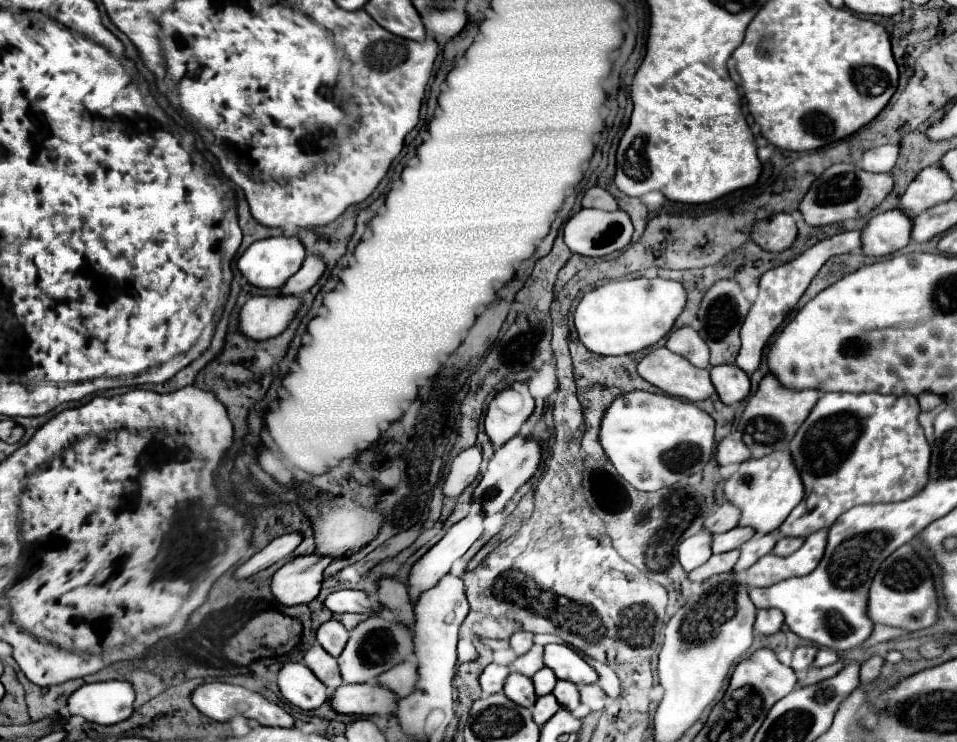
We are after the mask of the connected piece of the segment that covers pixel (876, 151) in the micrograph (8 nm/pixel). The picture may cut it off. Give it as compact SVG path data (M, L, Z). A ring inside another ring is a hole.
M878 146L868 152L864 152L860 168L868 172L892 172L896 160L898 160L900 148L898 146Z

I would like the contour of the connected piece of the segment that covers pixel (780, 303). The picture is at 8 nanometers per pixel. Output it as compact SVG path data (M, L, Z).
M842 232L838 236L832 236L828 240L818 242L816 246L812 246L810 250L806 250L802 256L798 256L796 260L778 266L774 270L768 270L762 278L760 278L760 292L756 302L752 304L744 326L740 330L740 338L742 338L742 350L736 358L736 366L742 368L746 374L752 374L758 370L760 362L762 362L762 352L764 346L768 344L770 336L780 328L780 324L784 322L784 318L796 308L800 296L804 294L804 290L808 288L808 284L812 282L812 278L816 276L816 272L826 264L828 258L838 256L838 254L848 254L854 250L862 248L862 234L860 232Z

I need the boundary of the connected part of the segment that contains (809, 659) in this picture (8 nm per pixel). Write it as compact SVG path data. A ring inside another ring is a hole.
M798 646L794 650L794 660L792 660L792 668L796 672L800 670L806 670L808 666L812 666L814 662L814 656L816 656L816 650L806 650L806 646Z

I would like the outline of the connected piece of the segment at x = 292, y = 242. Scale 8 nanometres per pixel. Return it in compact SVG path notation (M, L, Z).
M276 236L254 242L238 260L242 276L258 288L280 288L306 258L306 248L296 236Z

